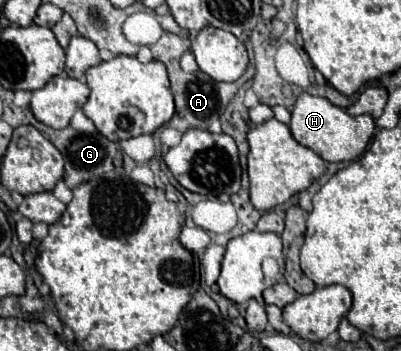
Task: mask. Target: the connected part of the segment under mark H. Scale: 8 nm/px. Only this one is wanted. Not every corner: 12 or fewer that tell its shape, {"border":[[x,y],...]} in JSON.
{"border":[[302,92],[290,120],[296,142],[326,162],[358,160],[372,116],[352,116]]}

